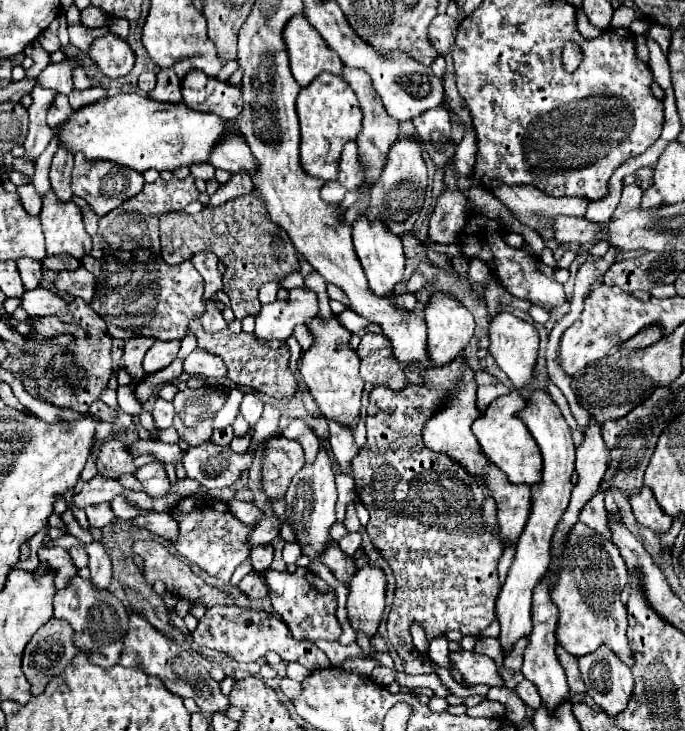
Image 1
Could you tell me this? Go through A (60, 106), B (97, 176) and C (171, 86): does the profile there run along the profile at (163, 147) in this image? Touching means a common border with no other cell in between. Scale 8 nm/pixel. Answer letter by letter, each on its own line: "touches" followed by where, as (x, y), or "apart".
A: touches (66, 121)
B: touches (110, 160)
C: touches (162, 101)

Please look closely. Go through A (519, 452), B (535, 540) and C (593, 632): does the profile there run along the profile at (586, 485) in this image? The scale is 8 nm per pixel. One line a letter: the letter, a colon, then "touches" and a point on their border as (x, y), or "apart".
A: apart
B: touches (559, 522)
C: touches (564, 540)

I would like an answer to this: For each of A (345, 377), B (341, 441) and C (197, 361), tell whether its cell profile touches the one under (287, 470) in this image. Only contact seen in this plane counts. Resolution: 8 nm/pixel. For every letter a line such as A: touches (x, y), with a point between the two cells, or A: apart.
A: apart
B: apart
C: apart

